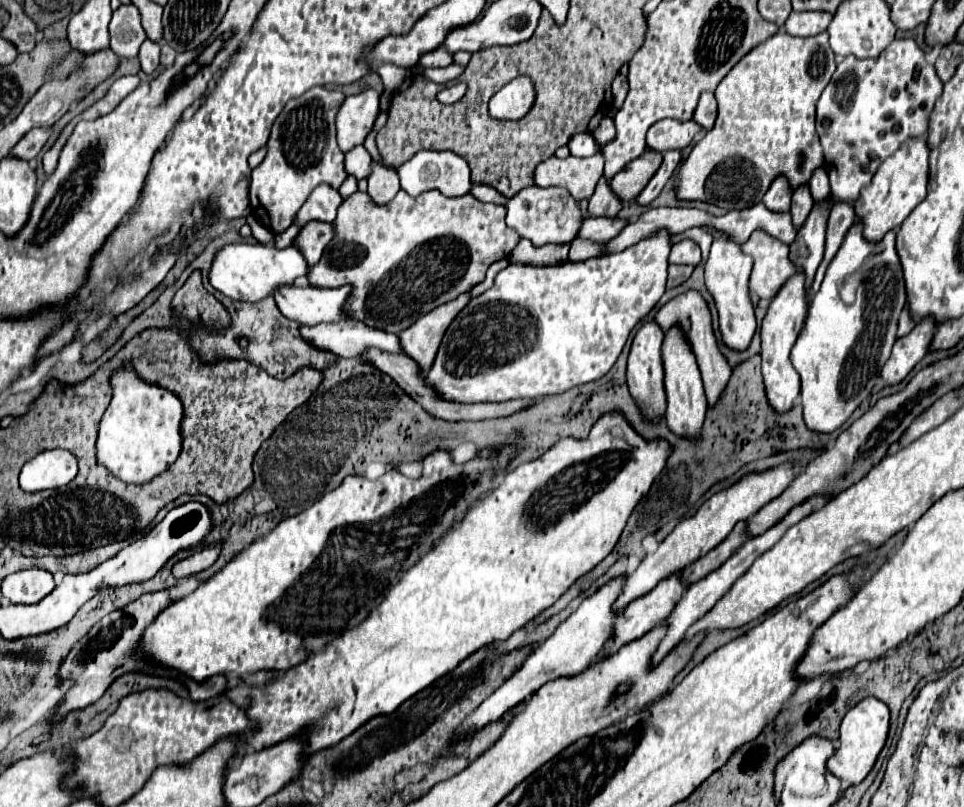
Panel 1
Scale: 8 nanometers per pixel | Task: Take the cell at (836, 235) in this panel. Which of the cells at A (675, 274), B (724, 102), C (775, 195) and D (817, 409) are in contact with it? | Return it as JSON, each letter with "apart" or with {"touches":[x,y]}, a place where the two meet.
{"A":"apart","B":"apart","C":"apart","D":{"touches":[832,259]}}

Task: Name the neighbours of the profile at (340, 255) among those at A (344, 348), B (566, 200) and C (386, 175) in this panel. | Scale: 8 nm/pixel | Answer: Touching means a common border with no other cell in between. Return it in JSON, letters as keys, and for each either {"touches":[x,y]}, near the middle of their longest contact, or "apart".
{"A":{"touches":[375,327]},"B":{"touches":[509,225]},"C":{"touches":[390,200]}}

